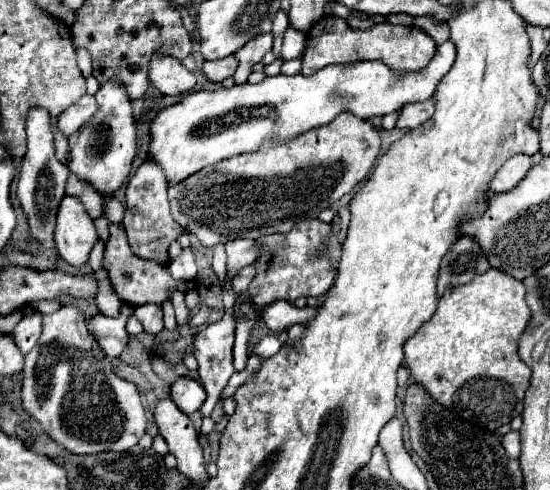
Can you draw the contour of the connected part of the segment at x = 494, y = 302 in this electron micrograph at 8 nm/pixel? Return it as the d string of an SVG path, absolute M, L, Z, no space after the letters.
M491 267L489 271L477 275L471 283L459 285L459 287L451 287L451 289L447 289L447 291L439 297L439 307L437 307L435 315L433 315L427 323L423 323L423 327L419 327L419 331L417 331L411 339L407 339L407 343L403 345L405 367L411 371L415 383L423 385L423 389L425 389L437 403L441 403L443 407L451 409L451 411L453 411L455 415L459 415L463 421L469 421L469 423L479 425L479 427L483 427L485 431L491 431L491 433L493 433L493 431L497 431L501 425L511 423L511 419L519 417L521 411L523 411L523 397L525 397L525 389L527 389L527 385L529 385L531 369L529 369L529 367L519 359L519 355L517 355L517 339L519 339L519 335L523 333L523 329L525 329L529 317L531 317L531 313L529 313L527 303L525 303L525 287L523 287L523 283L517 281L515 277L511 277L511 275L507 275L507 273L497 271L497 269Z

